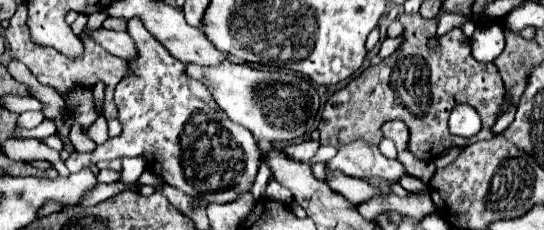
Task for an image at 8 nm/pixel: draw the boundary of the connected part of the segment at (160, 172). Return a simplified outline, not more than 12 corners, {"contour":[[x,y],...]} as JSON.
{"contour":[[128,22],[114,92],[122,134],[70,172],[146,156],[208,204],[248,194],[260,148]]}

